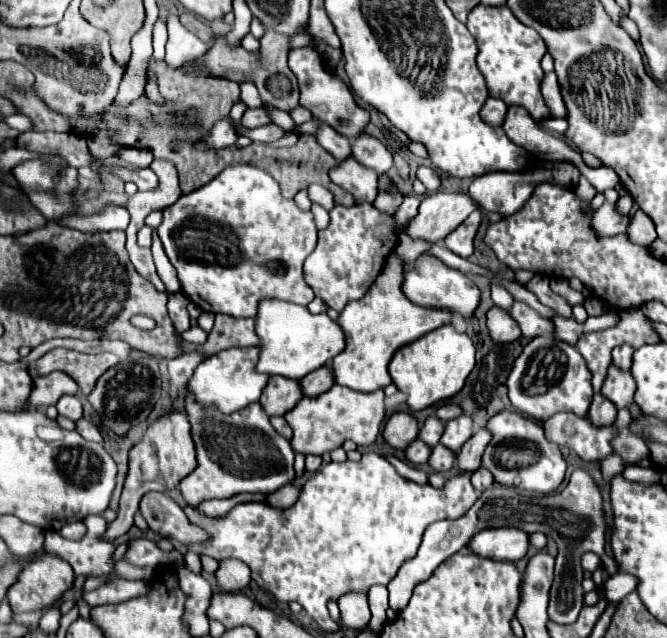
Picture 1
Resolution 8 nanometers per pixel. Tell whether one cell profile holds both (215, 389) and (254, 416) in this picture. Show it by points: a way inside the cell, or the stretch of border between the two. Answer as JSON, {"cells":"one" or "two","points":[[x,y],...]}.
{"cells":"two","points":[[185,389],[193,392],[200,404],[216,406],[224,414],[234,413],[236,410],[250,405],[252,402],[260,402]]}

